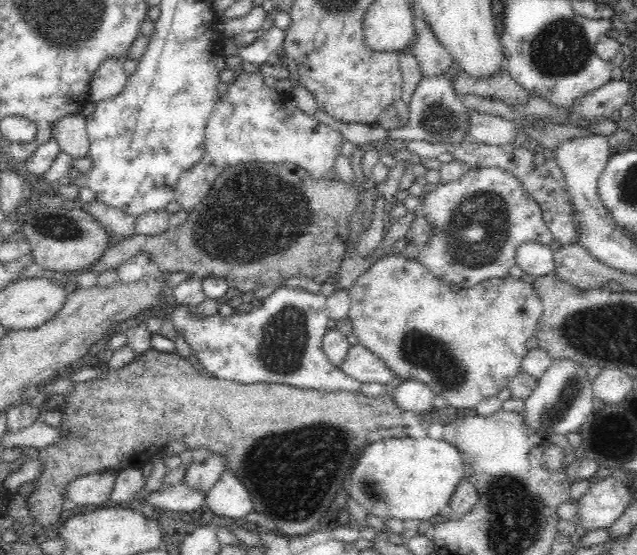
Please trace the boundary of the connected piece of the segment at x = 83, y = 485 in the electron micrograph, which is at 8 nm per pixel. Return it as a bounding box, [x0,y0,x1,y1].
[65,469,118,507]

